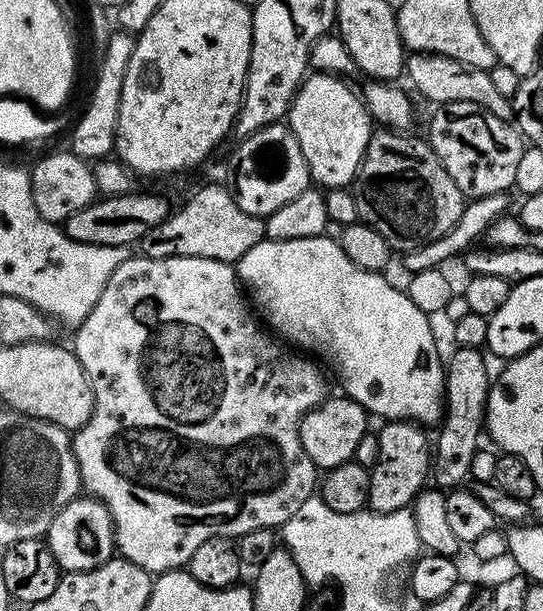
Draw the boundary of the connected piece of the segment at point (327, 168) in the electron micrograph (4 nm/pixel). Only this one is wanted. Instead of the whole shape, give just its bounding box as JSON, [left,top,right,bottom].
[285,73,373,188]

